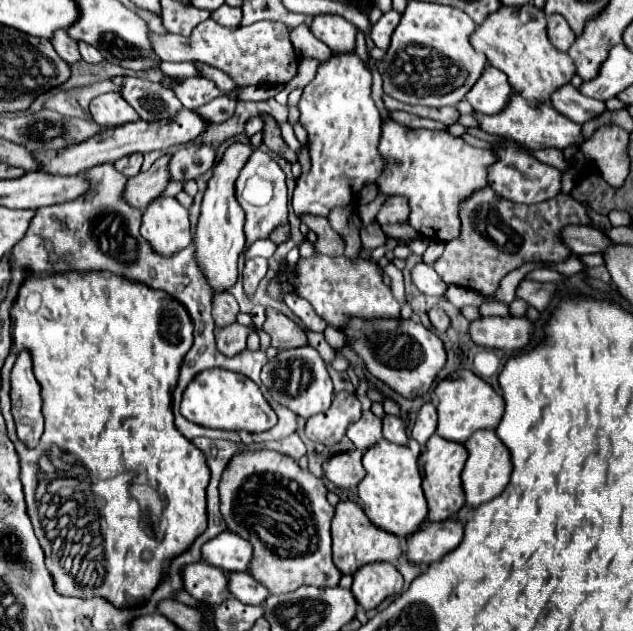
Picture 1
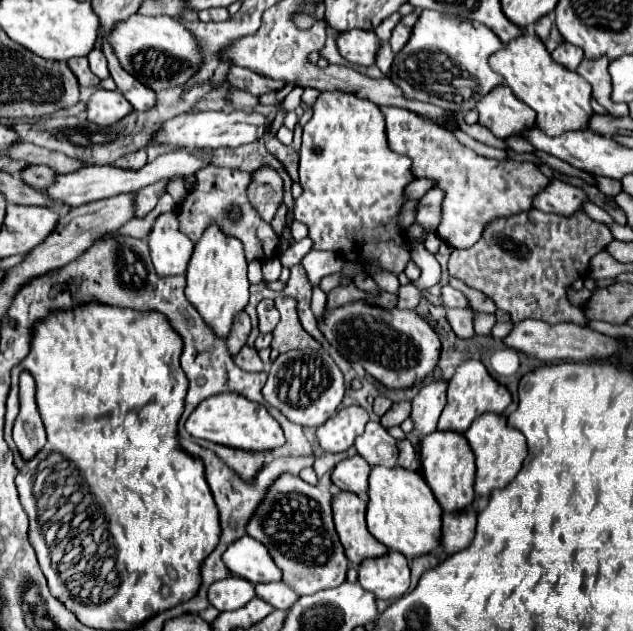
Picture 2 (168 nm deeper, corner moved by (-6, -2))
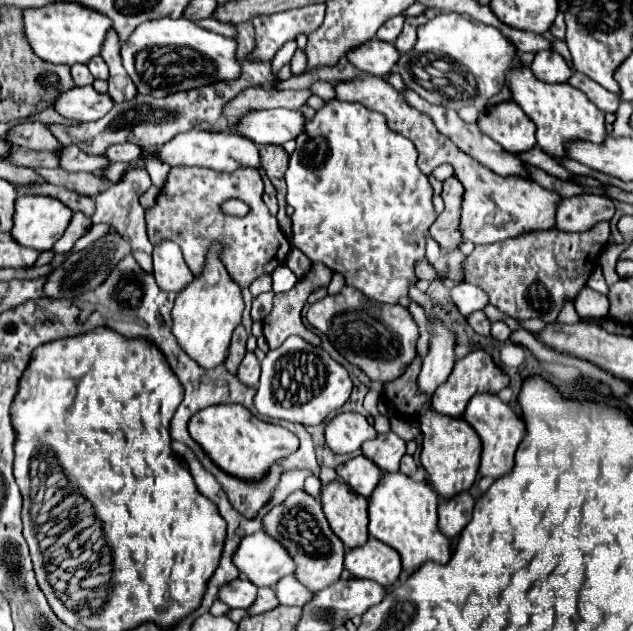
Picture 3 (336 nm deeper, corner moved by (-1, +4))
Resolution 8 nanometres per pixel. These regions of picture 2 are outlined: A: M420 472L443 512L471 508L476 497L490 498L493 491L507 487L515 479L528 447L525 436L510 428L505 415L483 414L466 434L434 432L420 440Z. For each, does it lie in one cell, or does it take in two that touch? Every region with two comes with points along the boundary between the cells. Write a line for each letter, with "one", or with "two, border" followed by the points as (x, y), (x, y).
A: two, border (465, 435), (464, 437), (475, 458), (473, 493), (476, 496)

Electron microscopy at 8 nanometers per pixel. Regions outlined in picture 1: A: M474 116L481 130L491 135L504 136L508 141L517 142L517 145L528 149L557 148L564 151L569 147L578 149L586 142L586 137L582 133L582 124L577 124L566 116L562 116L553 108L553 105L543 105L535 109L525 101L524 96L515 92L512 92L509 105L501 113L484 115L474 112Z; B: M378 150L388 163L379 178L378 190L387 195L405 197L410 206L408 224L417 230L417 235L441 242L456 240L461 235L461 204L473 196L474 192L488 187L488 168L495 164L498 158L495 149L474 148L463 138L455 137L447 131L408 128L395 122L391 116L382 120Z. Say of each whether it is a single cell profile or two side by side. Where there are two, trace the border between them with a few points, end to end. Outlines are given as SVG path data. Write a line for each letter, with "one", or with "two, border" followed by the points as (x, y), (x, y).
A: one
B: one

